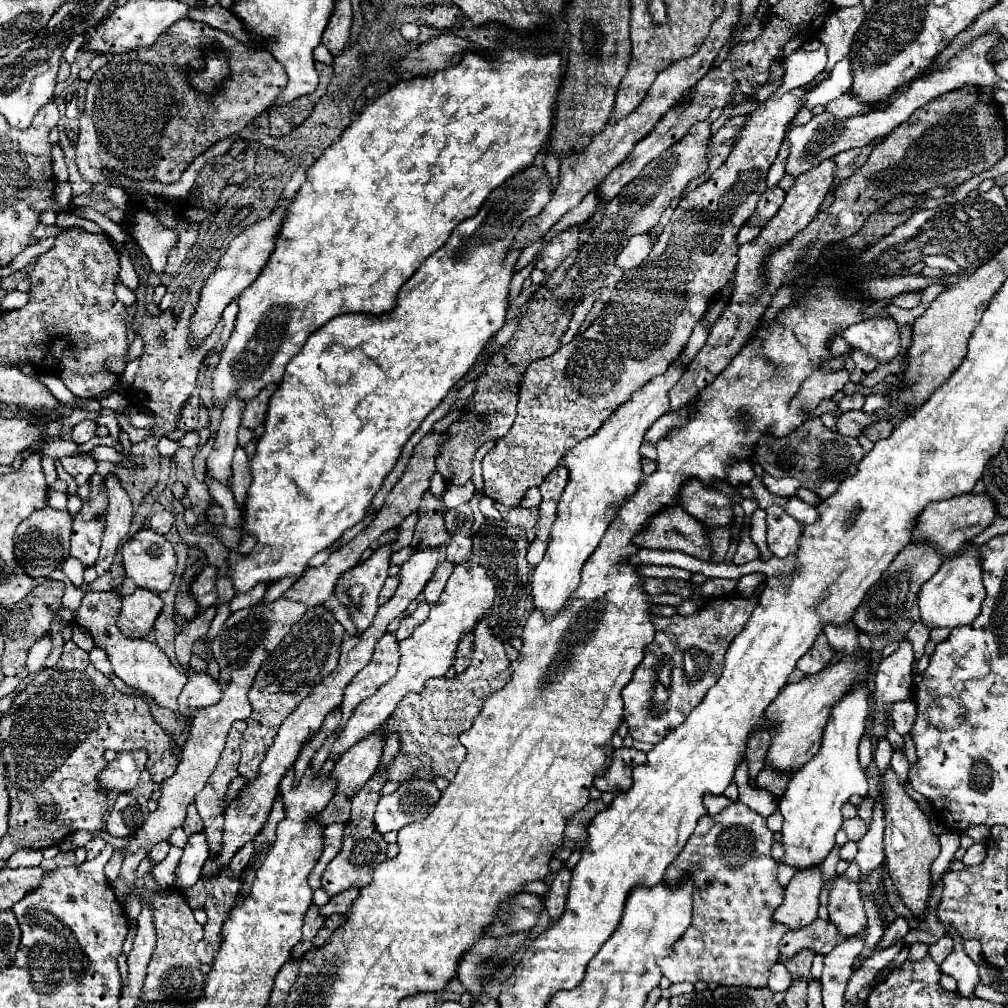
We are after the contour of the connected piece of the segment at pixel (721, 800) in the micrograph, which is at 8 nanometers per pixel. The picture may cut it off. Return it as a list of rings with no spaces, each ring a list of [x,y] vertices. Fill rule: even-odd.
[[[705,795],[705,805],[707,805],[707,809],[709,809],[709,813],[713,813],[713,815],[717,815],[721,809],[725,809],[727,805],[729,805],[731,801],[725,797],[725,795],[721,795],[721,797],[713,797],[713,795]]]

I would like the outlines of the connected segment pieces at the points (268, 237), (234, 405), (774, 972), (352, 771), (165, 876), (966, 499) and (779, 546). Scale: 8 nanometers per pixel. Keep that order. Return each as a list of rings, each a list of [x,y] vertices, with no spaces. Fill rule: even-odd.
[[[285,209],[281,211],[275,211],[271,213],[267,219],[263,221],[257,221],[255,225],[247,227],[241,235],[237,235],[231,245],[227,247],[225,255],[219,259],[219,265],[217,269],[205,279],[203,287],[201,287],[201,293],[199,293],[199,303],[195,307],[195,313],[191,317],[191,325],[189,325],[189,331],[191,331],[191,345],[193,347],[199,347],[205,337],[215,329],[215,325],[219,323],[221,319],[221,313],[223,309],[235,299],[239,297],[239,293],[243,289],[249,287],[249,283],[253,283],[259,275],[259,271],[265,267],[271,251],[273,251],[273,245],[275,245],[275,239],[277,239],[277,233],[279,233],[279,227],[281,227],[281,221],[283,221],[283,213]]]
[[[231,397],[223,409],[223,419],[219,433],[213,443],[213,451],[207,457],[207,475],[223,485],[231,483],[231,459],[233,451],[237,447],[237,429],[241,423],[245,403],[237,401],[237,397]]]
[[[775,963],[769,973],[771,973],[771,975],[769,975],[767,987],[769,987],[771,991],[777,993],[777,991],[787,991],[787,989],[789,989],[789,985],[791,985],[791,975],[789,975],[789,971],[785,969],[783,963]]]
[[[381,729],[373,731],[371,735],[367,735],[363,741],[357,741],[349,751],[345,751],[333,769],[333,777],[337,779],[337,789],[335,789],[335,799],[327,805],[325,813],[321,813],[321,823],[323,825],[331,825],[331,823],[347,823],[349,821],[349,813],[351,813],[351,797],[355,793],[359,793],[363,789],[363,785],[373,777],[373,773],[377,771],[377,765],[381,761],[381,753],[383,753],[383,745],[385,745],[385,737],[383,733],[379,733]]]
[[[171,847],[167,857],[159,865],[153,867],[151,873],[153,873],[153,877],[161,889],[173,889],[175,887],[175,867],[177,867],[181,855],[183,855],[183,849]]]
[[[961,493],[947,501],[937,501],[937,503],[929,505],[921,513],[921,519],[917,519],[911,539],[931,541],[931,543],[939,545],[947,555],[953,555],[955,551],[961,549],[961,545],[965,545],[975,535],[979,535],[983,529],[987,529],[995,517],[997,517],[995,501],[987,493]]]
[[[781,507],[767,509],[767,545],[775,557],[787,557],[797,551],[801,525]]]

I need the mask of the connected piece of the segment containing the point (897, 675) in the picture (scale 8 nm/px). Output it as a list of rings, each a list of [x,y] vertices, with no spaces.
[[[901,639],[899,649],[891,657],[883,657],[877,673],[875,673],[875,689],[871,697],[875,699],[875,707],[869,715],[871,721],[871,737],[883,739],[891,721],[891,707],[895,701],[905,701],[913,693],[913,649],[907,639]]]

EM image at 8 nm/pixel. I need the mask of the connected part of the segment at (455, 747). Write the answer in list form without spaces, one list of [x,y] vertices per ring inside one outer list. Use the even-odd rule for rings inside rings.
[[[489,619],[481,621],[477,629],[473,629],[475,635],[475,653],[471,659],[471,665],[467,671],[447,679],[429,679],[423,687],[421,693],[409,693],[405,697],[393,717],[385,721],[385,737],[387,733],[397,731],[401,737],[401,751],[393,759],[393,765],[389,765],[389,779],[399,779],[403,783],[413,781],[413,779],[435,779],[435,777],[445,777],[447,781],[453,781],[463,757],[465,757],[465,747],[459,743],[459,735],[467,731],[481,711],[481,705],[485,699],[493,693],[499,691],[507,685],[509,677],[509,659],[505,655],[503,643],[493,635],[489,627]]]

